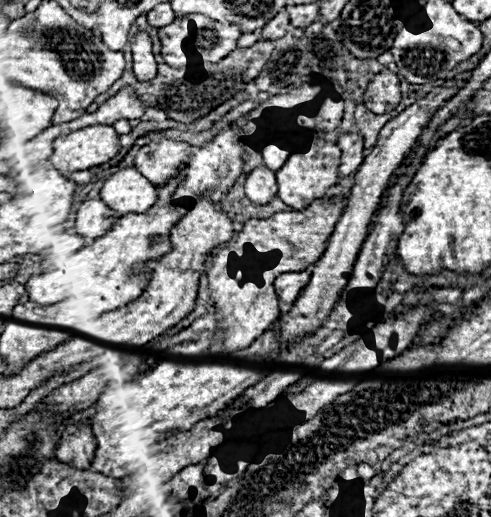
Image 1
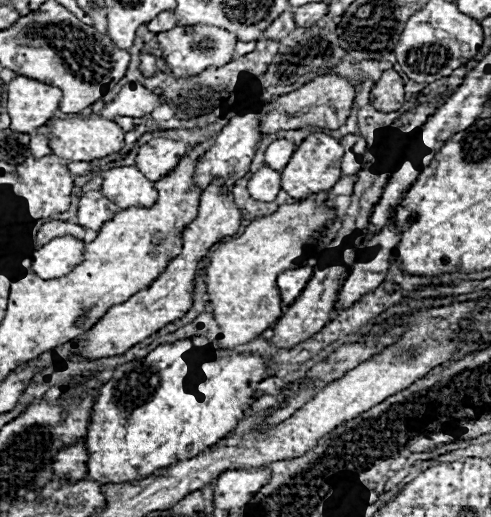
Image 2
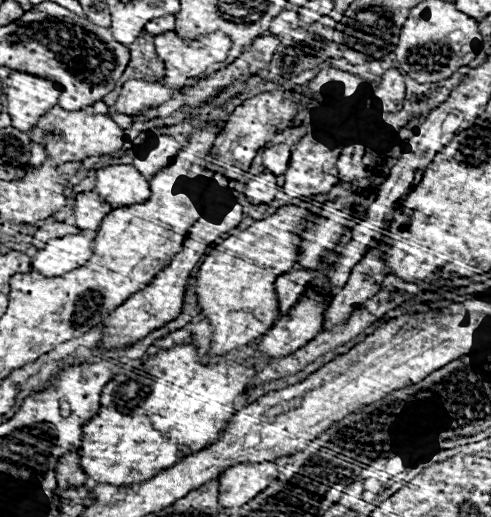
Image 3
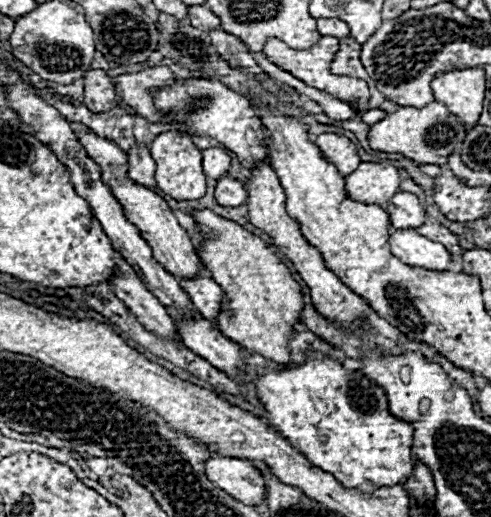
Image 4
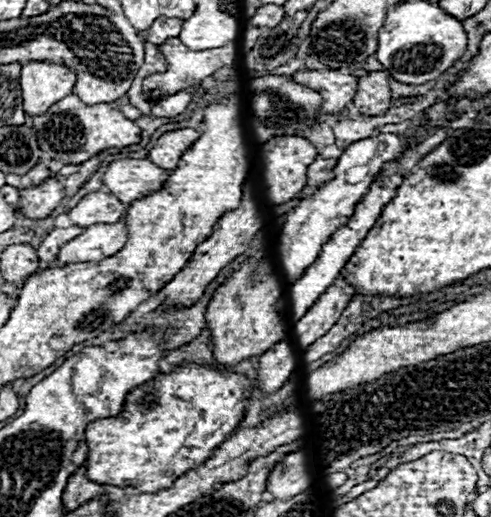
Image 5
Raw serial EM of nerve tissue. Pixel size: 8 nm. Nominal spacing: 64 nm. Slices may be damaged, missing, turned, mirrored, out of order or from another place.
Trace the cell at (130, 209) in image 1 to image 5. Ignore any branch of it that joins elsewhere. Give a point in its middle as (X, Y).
(130, 179)

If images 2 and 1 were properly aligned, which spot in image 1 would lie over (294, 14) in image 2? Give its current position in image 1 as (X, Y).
(290, 10)

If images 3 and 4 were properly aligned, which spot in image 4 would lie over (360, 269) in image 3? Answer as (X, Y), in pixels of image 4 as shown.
(130, 269)

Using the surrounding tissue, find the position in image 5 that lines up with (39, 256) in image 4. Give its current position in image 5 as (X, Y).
(434, 258)

